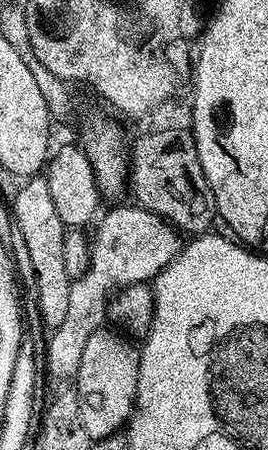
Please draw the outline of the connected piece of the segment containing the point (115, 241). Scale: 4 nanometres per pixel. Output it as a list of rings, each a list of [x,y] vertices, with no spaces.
[[[130,204],[130,206],[117,206],[114,210],[109,210],[100,215],[96,223],[97,235],[92,235],[91,249],[89,252],[89,266],[85,273],[79,278],[74,278],[71,284],[71,293],[69,303],[67,303],[67,316],[63,319],[63,324],[59,324],[57,330],[52,331],[48,336],[49,347],[43,350],[43,366],[49,369],[49,374],[57,384],[65,384],[68,380],[76,379],[79,372],[79,360],[83,360],[83,348],[87,345],[87,340],[96,330],[102,329],[106,325],[107,315],[109,312],[109,299],[118,293],[122,288],[127,286],[140,286],[142,284],[152,283],[167,264],[176,258],[181,252],[183,245],[182,235],[177,227],[166,222],[164,218],[153,214],[145,209],[144,206]]]

